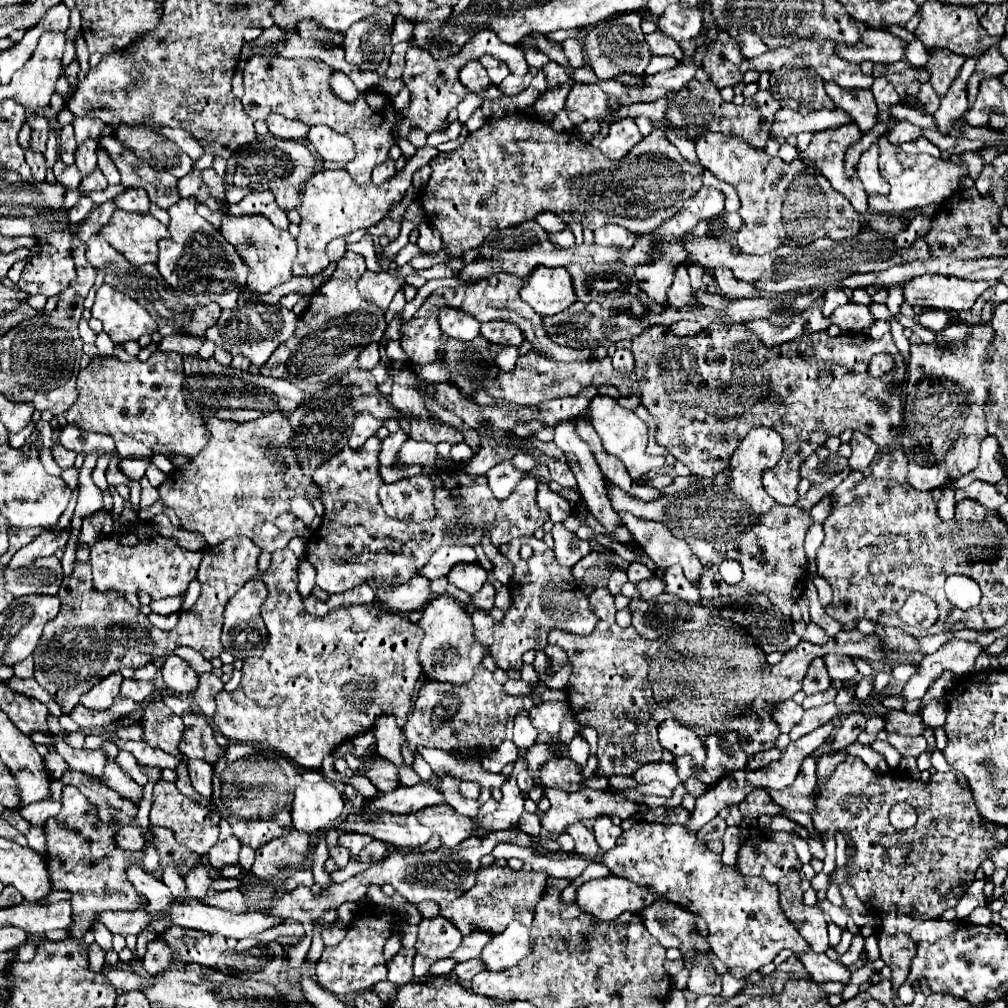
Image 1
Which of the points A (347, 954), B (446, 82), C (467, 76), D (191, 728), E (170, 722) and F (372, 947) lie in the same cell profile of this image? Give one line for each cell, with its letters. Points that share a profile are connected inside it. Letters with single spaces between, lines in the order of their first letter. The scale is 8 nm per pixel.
A F
B
C
D
E

